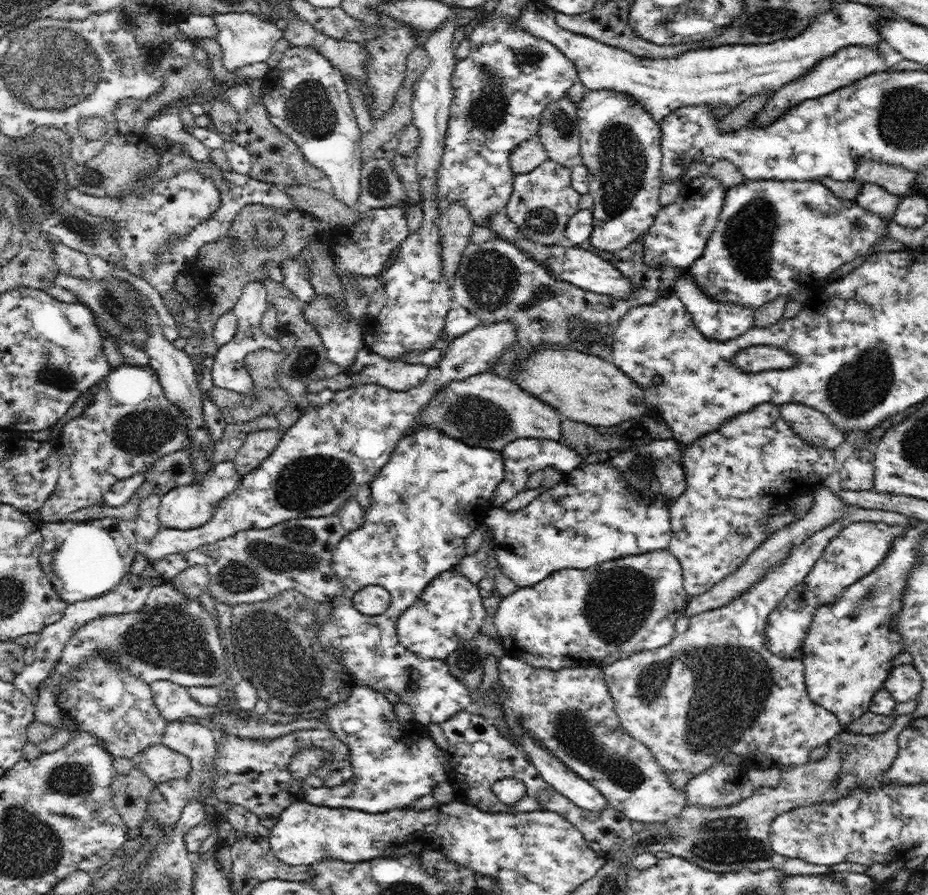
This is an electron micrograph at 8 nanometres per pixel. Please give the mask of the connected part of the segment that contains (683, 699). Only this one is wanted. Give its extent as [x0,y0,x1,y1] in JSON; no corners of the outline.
[600,520,844,774]

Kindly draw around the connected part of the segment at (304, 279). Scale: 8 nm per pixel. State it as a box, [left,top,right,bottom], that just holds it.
[280,259,318,302]

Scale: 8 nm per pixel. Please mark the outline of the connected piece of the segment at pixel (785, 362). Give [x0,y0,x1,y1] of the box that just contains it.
[730,345,798,373]

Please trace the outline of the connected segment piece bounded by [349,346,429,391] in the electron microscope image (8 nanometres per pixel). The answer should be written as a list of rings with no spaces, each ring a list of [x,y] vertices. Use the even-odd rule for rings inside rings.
[[[366,346],[358,351],[351,369],[354,369],[349,377],[351,386],[379,384],[391,391],[407,391],[418,386],[429,373],[428,365],[390,360]]]

